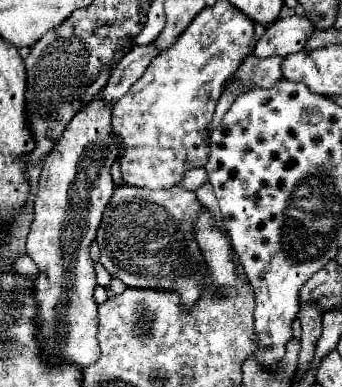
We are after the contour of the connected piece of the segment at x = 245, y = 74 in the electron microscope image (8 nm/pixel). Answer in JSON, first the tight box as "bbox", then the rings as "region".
{"bbox":[207,55,283,133],"region":[[[249,55],[245,63],[239,67],[239,73],[235,73],[231,87],[221,95],[207,133],[211,133],[211,129],[215,129],[221,123],[223,115],[227,113],[227,109],[231,107],[237,95],[241,95],[249,87],[273,87],[273,83],[281,79],[281,63],[283,63],[283,57],[257,59],[255,55]]]}

